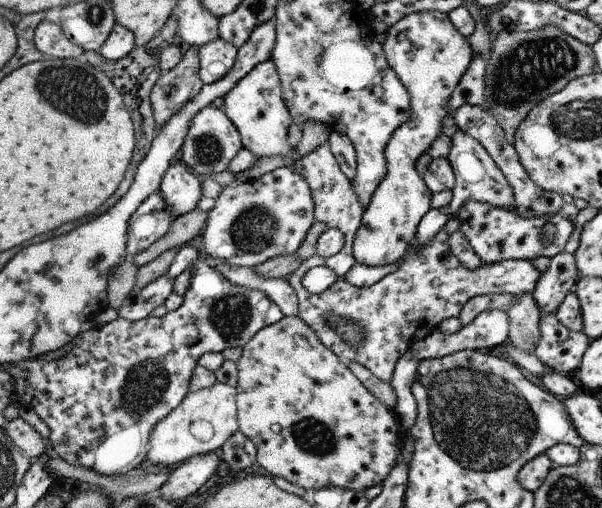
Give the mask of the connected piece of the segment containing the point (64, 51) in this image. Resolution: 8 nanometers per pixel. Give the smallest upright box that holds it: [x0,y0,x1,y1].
[34,20,85,59]

